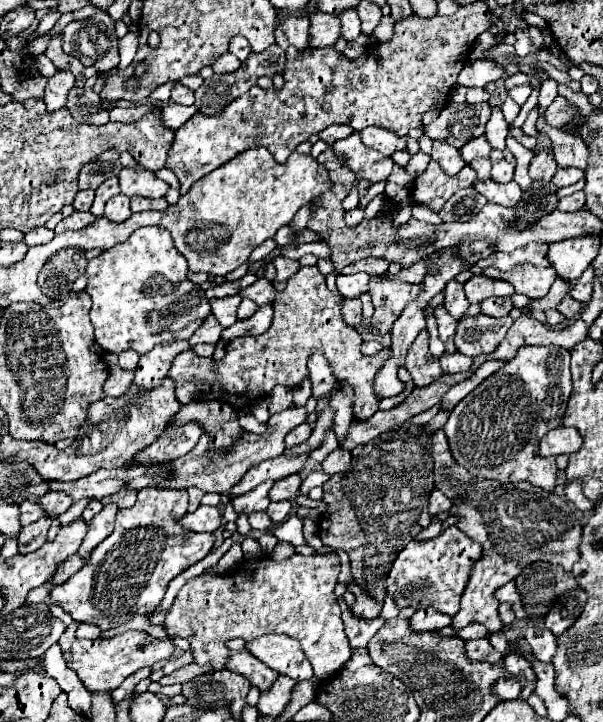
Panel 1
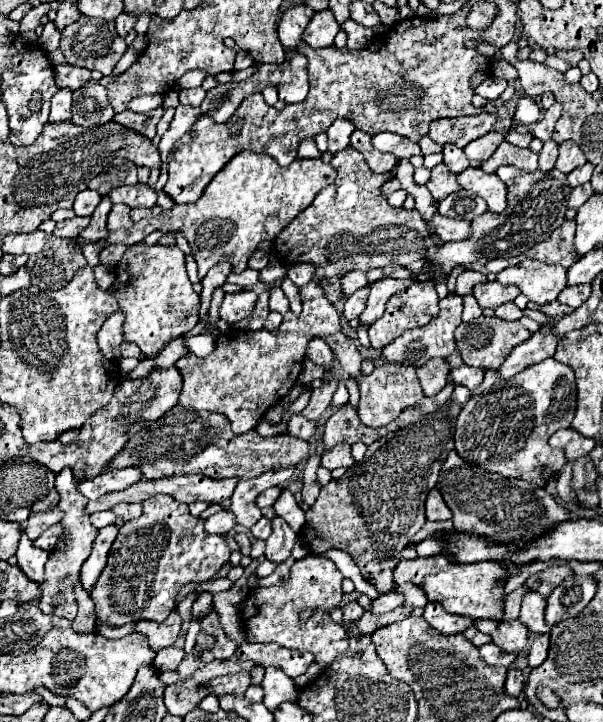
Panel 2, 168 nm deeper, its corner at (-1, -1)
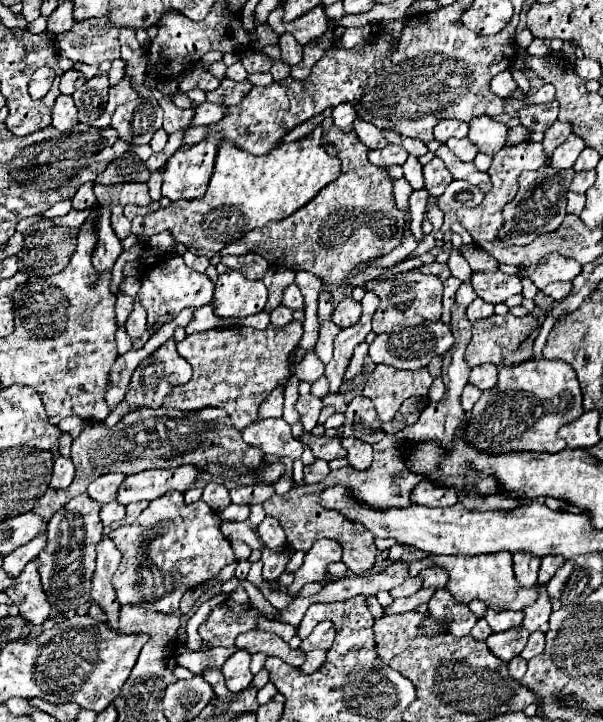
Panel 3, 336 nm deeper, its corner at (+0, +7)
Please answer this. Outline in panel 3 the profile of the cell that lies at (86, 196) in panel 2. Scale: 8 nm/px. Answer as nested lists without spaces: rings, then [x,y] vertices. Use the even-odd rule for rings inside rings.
[[[87,182],[87,184],[83,184],[83,186],[77,190],[77,194],[75,194],[75,198],[73,198],[73,208],[75,208],[75,210],[87,210],[87,208],[91,208],[93,204],[95,204],[93,184]]]

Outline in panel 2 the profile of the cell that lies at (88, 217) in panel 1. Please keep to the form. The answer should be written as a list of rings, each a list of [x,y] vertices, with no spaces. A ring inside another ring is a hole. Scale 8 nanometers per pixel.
[[[76,216],[72,220],[58,222],[56,228],[54,228],[54,234],[60,236],[60,238],[76,238],[80,234],[80,230],[84,230],[88,224],[90,224],[90,216],[86,216],[86,218]]]

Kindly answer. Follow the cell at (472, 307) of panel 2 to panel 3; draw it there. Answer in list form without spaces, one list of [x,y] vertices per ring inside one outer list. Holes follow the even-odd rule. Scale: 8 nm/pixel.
[[[475,298],[469,306],[467,306],[467,318],[469,320],[481,320],[481,318],[487,318],[493,314],[493,306],[487,304],[485,300],[481,298]]]

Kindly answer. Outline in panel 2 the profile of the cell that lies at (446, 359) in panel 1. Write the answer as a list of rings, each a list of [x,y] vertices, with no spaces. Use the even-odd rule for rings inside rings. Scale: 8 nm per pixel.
[[[460,366],[460,368],[456,368],[456,370],[452,370],[450,372],[450,378],[452,378],[452,382],[454,384],[462,384],[462,386],[466,386],[468,390],[474,390],[474,388],[478,388],[480,384],[482,384],[482,380],[484,380],[484,370],[480,370],[480,368],[472,368],[472,366]]]

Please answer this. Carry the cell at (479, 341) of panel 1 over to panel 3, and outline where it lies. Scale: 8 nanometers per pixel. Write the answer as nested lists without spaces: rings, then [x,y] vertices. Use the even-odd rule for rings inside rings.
[[[493,314],[487,320],[471,322],[471,330],[473,330],[473,338],[465,352],[465,360],[469,366],[477,366],[485,362],[491,362],[495,366],[513,366],[531,358],[531,346],[539,334],[539,322],[531,314],[521,318],[513,314],[505,314],[505,316]]]

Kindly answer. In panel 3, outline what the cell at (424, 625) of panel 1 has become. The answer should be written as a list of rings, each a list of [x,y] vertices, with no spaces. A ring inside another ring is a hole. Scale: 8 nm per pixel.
[[[443,588],[429,600],[429,616],[437,622],[445,622],[447,632],[457,638],[467,636],[477,622],[477,616],[465,604],[455,602],[455,598]]]

